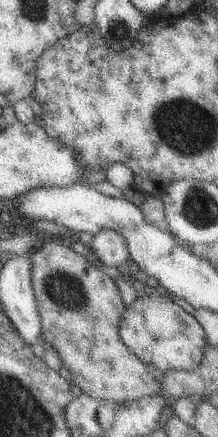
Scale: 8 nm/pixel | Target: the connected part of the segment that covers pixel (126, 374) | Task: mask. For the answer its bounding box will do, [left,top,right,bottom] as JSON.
[31,238,165,402]

